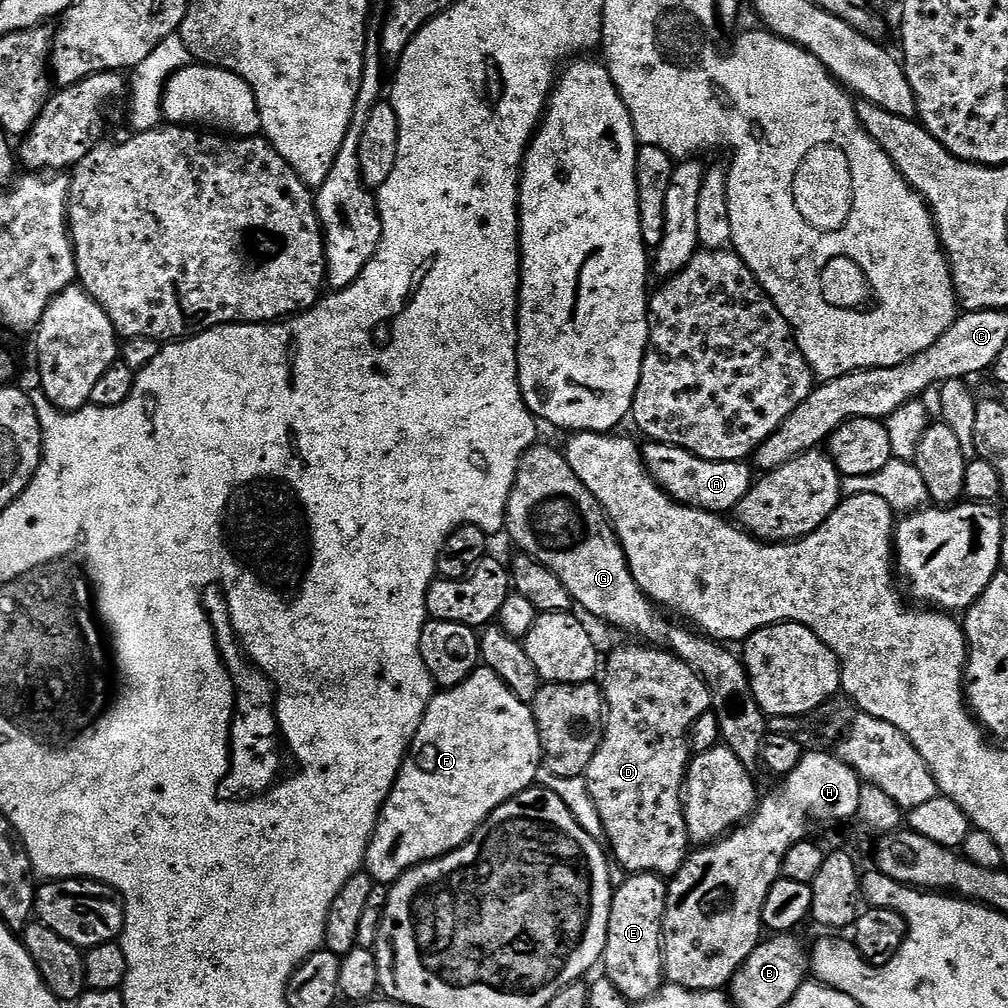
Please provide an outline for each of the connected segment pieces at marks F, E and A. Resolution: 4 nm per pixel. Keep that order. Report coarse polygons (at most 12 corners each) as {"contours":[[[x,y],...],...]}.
{"contours":[[[489,668],[433,695],[372,831],[380,886],[537,783]],[[619,881],[602,957],[630,1002],[666,983],[669,881]],[[648,442],[656,485],[680,504],[731,513],[754,483],[743,460]]]}

